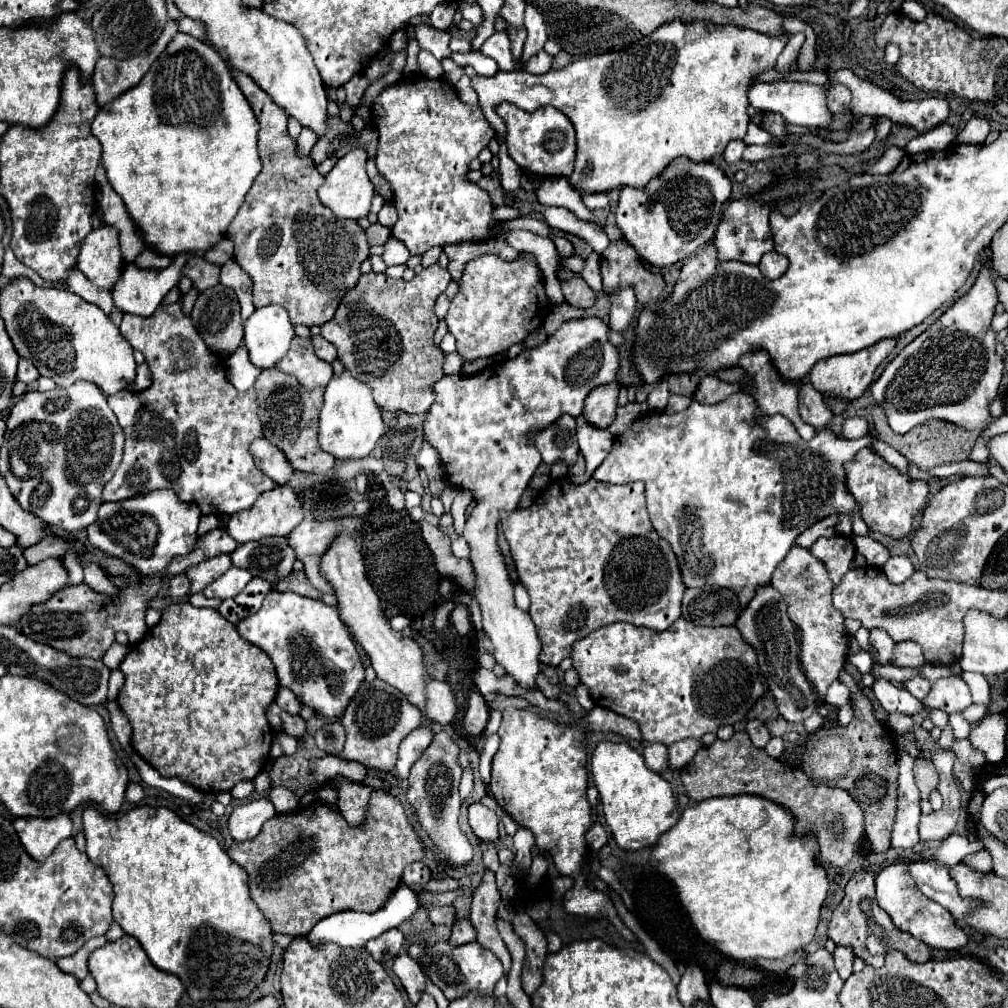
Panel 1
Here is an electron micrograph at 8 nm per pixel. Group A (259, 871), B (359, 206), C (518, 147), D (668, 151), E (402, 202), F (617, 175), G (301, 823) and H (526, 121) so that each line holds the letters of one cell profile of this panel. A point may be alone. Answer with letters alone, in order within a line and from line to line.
A G
B
C H
D F
E

